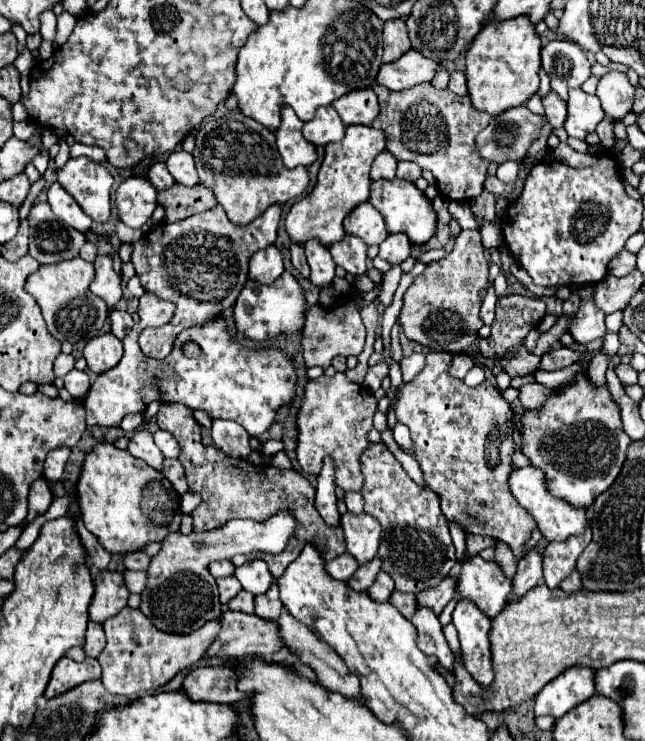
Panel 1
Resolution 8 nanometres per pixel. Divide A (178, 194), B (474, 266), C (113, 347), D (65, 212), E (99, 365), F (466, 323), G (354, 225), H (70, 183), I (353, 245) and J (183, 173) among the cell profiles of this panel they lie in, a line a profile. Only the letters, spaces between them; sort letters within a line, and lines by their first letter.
A
B F
C E
D
G
H
I
J

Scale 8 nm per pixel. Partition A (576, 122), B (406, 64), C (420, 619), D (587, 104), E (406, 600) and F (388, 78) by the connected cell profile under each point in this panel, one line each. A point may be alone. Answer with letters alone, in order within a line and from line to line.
A D
B F
C
E

